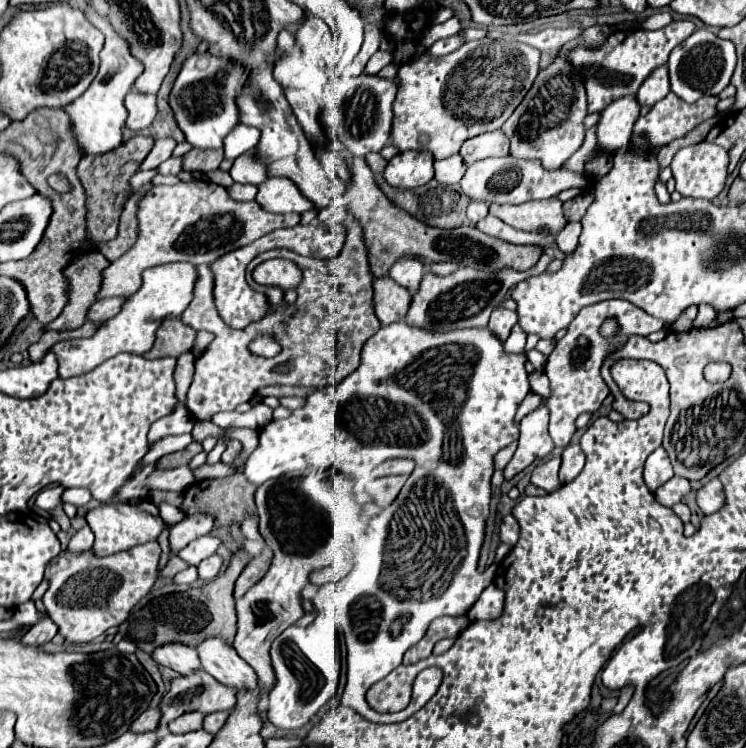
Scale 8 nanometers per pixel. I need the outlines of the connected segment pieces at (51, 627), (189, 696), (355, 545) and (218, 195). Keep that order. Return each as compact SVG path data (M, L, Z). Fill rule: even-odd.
M40 600L36 602L36 608L44 614L44 618L38 620L38 622L24 634L22 644L26 644L26 646L42 646L42 644L50 642L50 640L56 636L56 632L58 632L56 624L54 624L52 618L48 616L48 612L46 612L46 608L44 608L44 604L42 604Z
M194 672L192 676L182 676L172 682L170 692L162 698L162 722L158 732L168 730L168 722L186 714L186 712L202 712L212 714L220 710L232 710L236 706L234 688L220 684L216 678L206 672Z
M404 320L382 326L364 344L358 370L336 386L316 390L306 398L304 408L294 410L284 420L272 420L260 430L260 444L244 466L244 476L252 484L264 484L268 478L282 474L290 474L293 479L296 474L300 474L299 478L310 475L311 494L321 491L321 499L312 500L320 504L322 500L330 504L330 484L340 486L338 480L330 478L334 472L344 472L352 478L352 492L356 502L362 506L362 518L368 520L368 532L354 536L350 548L352 556L348 556L348 550L344 554L338 550L332 564L310 574L310 583L318 587L312 600L316 617L311 624L302 628L304 642L298 647L303 654L326 652L334 654L334 658L340 654L340 675L345 675L348 664L348 682L342 694L342 704L354 708L370 722L402 722L418 712L436 694L443 673L437 667L430 667L415 678L412 702L402 712L378 714L364 698L372 684L386 678L402 664L406 648L422 640L434 618L468 614L468 608L472 608L472 604L480 598L480 592L486 588L484 578L480 578L476 568L484 540L484 522L488 518L494 454L520 436L518 426L514 426L514 414L518 404L530 392L526 360L526 354L504 352L504 342L496 340L488 328L428 332L406 324ZM388 458L412 458L416 462L416 468L408 478L408 496L396 498L378 515L367 519L365 504L370 499L362 497L368 482L374 480L370 479L370 470ZM330 582L336 582L334 594L332 588L320 588ZM354 604L358 604L358 618L354 618L354 614L350 618L350 609L351 606L354 608Z
M210 180L154 186L138 206L140 236L126 254L122 254L104 270L98 300L108 296L132 296L142 284L142 272L150 266L168 262L212 264L212 260L218 260L226 252L242 248L272 230L296 226L298 222L300 214L270 214L264 212L256 200L232 200L224 186Z

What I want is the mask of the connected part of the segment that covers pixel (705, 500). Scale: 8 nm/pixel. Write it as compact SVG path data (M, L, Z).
M718 478L710 480L708 484L704 484L700 490L698 490L698 506L706 512L706 514L714 514L718 512L722 506L724 506L724 488L722 488L722 482Z

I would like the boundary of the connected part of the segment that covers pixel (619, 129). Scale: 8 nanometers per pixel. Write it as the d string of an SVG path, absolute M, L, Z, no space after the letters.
M624 96L604 108L602 118L598 122L598 144L608 152L626 150L632 124L640 116L640 104L636 104L636 96Z

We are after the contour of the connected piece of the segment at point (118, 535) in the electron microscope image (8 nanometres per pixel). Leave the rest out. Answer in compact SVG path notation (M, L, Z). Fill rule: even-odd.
M146 498L144 502L138 504L100 504L88 510L86 520L92 528L92 532L96 534L96 542L92 546L92 550L96 552L96 556L108 556L114 552L122 552L128 548L134 548L138 544L156 540L158 534L168 526L160 514L158 508Z

